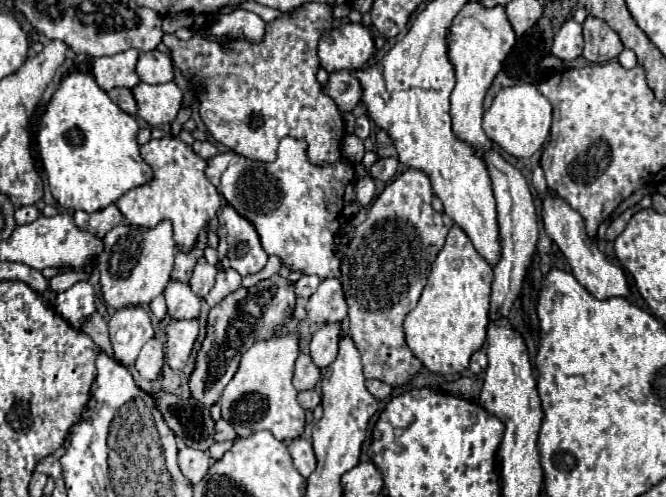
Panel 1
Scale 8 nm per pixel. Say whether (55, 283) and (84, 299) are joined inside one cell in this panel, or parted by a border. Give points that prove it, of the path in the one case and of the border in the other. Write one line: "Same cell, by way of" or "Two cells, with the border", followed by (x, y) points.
Two cells, with the border (57, 295), (60, 292), (64, 292), (64, 290), (68, 290), (68, 288), (71, 288), (78, 282), (89, 281)

